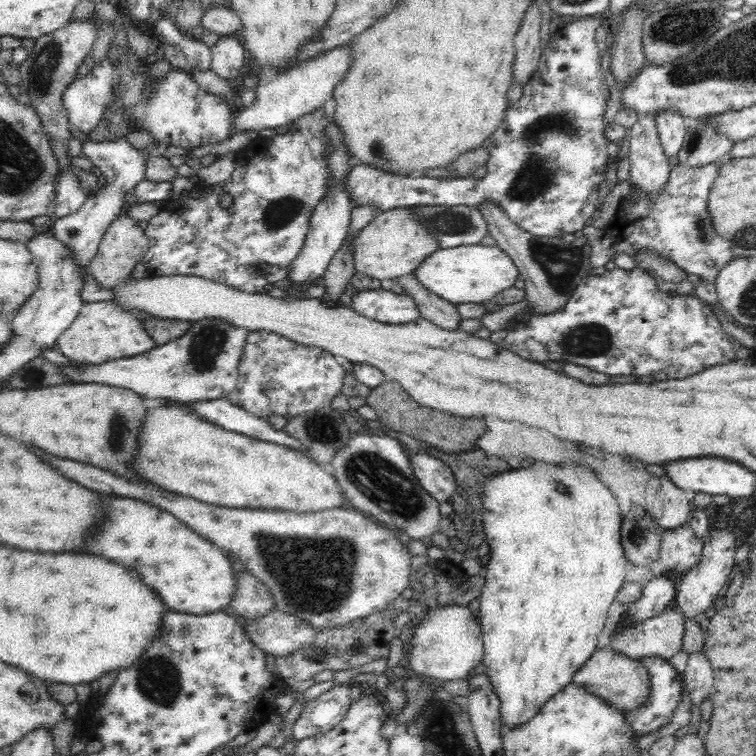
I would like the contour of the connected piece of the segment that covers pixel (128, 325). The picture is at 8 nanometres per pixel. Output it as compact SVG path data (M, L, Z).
M107 300L84 303L76 320L57 338L56 345L64 356L78 364L100 366L120 358L150 352L156 347L156 342L132 309L124 310L114 300Z

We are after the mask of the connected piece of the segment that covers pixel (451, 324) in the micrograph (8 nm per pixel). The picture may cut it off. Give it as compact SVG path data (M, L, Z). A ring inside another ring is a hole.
M412 274L401 277L401 281L406 294L416 301L422 318L444 330L459 330L459 324L464 319L460 316L457 305L429 293L420 283L416 283L416 277L412 277Z

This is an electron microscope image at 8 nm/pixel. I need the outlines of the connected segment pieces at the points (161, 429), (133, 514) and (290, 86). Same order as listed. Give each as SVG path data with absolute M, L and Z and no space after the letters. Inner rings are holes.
M160 406L160 408L150 408L146 418L144 418L144 426L142 426L142 436L140 436L140 446L138 446L138 454L136 454L136 472L140 476L144 476L146 480L162 486L164 490L168 492L176 492L176 494L182 494L182 496L190 496L190 498L196 498L197 501L205 502L209 505L233 508L233 509L258 509L258 510L279 510L279 511L292 511L296 512L320 512L325 510L339 509L344 507L344 497L342 497L342 489L340 484L336 481L336 477L332 475L331 469L321 466L316 461L312 460L307 454L304 454L301 450L296 450L290 446L284 446L282 444L276 444L274 442L268 442L260 439L254 439L247 437L246 435L230 432L222 429L220 426L215 426L210 422L201 420L196 414L191 414L186 408L181 406ZM174 460L194 460L194 462L202 462L202 464L168 464L168 462L174 462Z
M128 497L106 502L106 518L100 530L92 534L92 538L86 544L86 552L134 568L140 574L142 582L148 584L159 595L168 610L195 615L212 614L230 607L236 590L237 575L232 568L232 561L222 551L168 511Z
M342 44L332 50L316 54L312 58L299 61L296 66L278 72L275 76L261 80L257 84L254 102L236 111L232 116L232 132L228 138L247 131L257 131L280 126L289 126L305 114L314 112L333 98L333 90L346 76L351 65L351 45Z

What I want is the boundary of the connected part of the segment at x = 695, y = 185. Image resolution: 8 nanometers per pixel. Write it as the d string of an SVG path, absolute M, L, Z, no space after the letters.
M717 162L695 169L682 163L672 167L667 185L655 198L653 206L648 203L644 192L635 203L628 199L634 188L630 180L616 183L601 199L600 217L586 224L580 233L590 243L592 268L604 266L618 252L632 256L634 252L647 248L676 263L685 273L698 276L700 282L695 284L694 296L717 305L715 282L718 273L736 258L732 243L716 234L707 209L710 186L718 174L718 168L720 164Z

